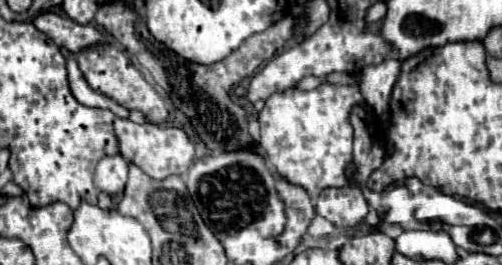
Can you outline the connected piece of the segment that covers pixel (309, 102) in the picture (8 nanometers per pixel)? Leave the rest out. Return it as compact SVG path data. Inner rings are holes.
M321 83L313 91L287 89L271 95L259 113L259 147L270 159L267 166L275 178L303 187L309 197L319 195L321 189L327 187L351 187L353 183L345 177L345 165L351 161L353 149L353 127L349 117L353 107L361 101L363 95L359 85L333 83Z

